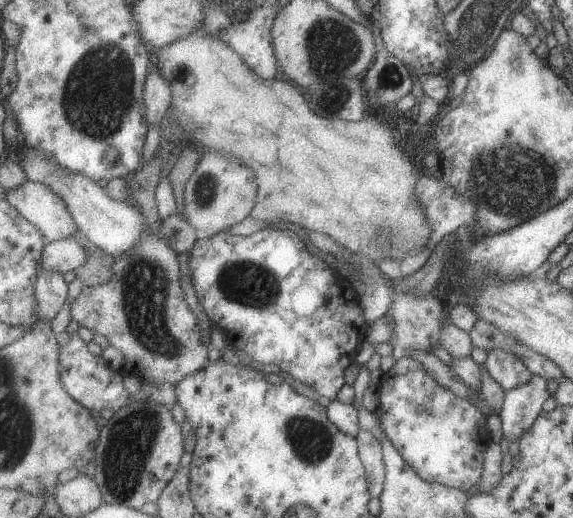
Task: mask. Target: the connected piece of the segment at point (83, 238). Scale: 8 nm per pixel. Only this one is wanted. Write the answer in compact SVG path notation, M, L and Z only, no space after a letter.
M77 229L71 237L75 237L86 248L88 259L76 273L85 286L99 286L105 284L114 273L113 265L116 258L97 246L83 231Z

